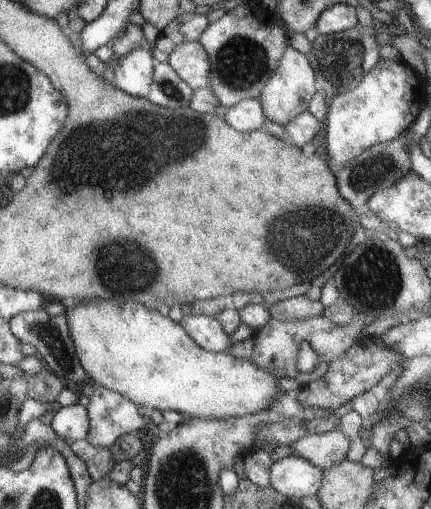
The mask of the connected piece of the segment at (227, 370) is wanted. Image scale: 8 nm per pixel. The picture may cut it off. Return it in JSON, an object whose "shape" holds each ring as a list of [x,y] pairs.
{"shape":[[[73,301],[66,303],[63,313],[73,349],[91,384],[117,392],[137,407],[174,410],[189,418],[226,418],[260,412],[268,408],[279,394],[276,377],[268,370],[254,366],[249,359],[200,348],[190,340],[190,335],[182,330],[180,323],[158,314],[156,310],[148,310],[138,302]]]}

